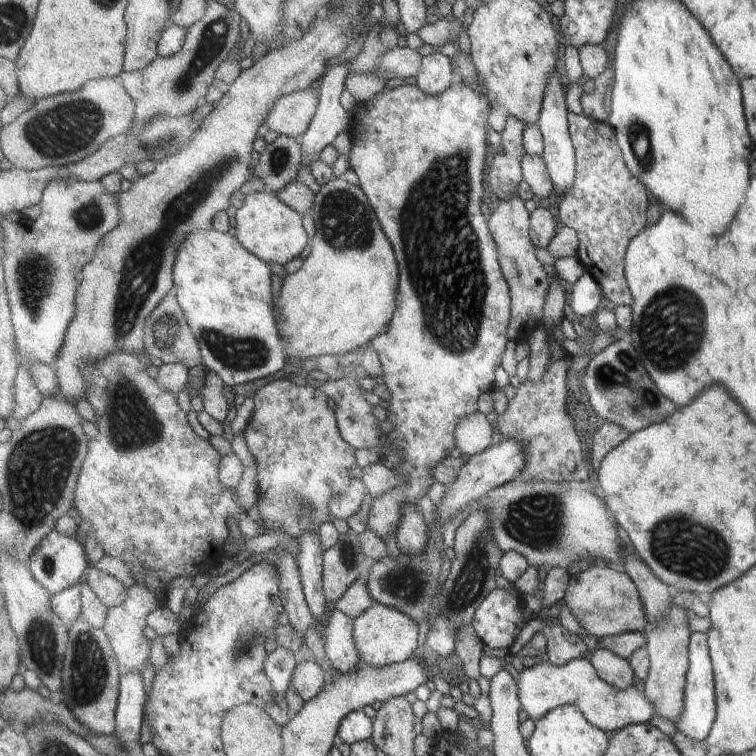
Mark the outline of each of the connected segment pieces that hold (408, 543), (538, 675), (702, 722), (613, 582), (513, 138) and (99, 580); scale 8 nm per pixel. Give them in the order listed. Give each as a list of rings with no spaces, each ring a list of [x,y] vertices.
[[[407,503],[402,508],[396,536],[401,553],[415,554],[425,550],[429,530],[418,505]]]
[[[575,659],[563,666],[555,666],[548,660],[537,660],[532,667],[525,667],[518,675],[516,683],[522,710],[534,722],[563,705],[577,705],[593,726],[607,732],[647,723],[654,715],[654,706],[642,693],[639,683],[620,691],[598,674],[590,659]]]
[[[691,633],[687,643],[688,667],[684,676],[683,710],[679,720],[675,722],[675,728],[684,735],[696,741],[703,741],[710,731],[714,714],[714,680],[710,663],[706,634]]]
[[[591,566],[571,576],[565,602],[580,620],[585,632],[599,639],[623,633],[642,633],[647,624],[634,581],[628,574],[613,571],[607,566]]]
[[[508,115],[506,129],[501,134],[502,153],[493,154],[491,169],[489,172],[488,183],[493,193],[501,201],[511,200],[511,197],[518,196],[519,185],[523,182],[522,160],[526,155],[524,147],[524,126],[518,118]]]
[[[96,566],[89,569],[88,583],[109,607],[123,606],[129,600],[129,589],[115,576],[99,570]]]

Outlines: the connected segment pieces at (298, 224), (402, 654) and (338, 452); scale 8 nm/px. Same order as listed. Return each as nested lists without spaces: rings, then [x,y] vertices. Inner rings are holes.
[[[253,191],[246,194],[244,205],[236,210],[235,236],[242,245],[266,263],[277,262],[286,265],[308,252],[311,236],[303,228],[302,214],[287,206],[277,194]]]
[[[375,602],[367,613],[354,620],[354,641],[360,660],[374,667],[386,667],[419,656],[417,621],[400,610]]]
[[[277,379],[269,382],[269,384],[262,387],[252,400],[254,405],[254,415],[248,422],[248,425],[243,430],[243,437],[248,446],[248,450],[254,456],[254,460],[257,464],[257,494],[258,498],[255,503],[259,510],[260,522],[265,524],[269,529],[281,530],[289,534],[295,540],[299,540],[303,533],[307,531],[319,532],[321,525],[333,520],[333,516],[330,511],[330,505],[335,497],[345,494],[347,489],[350,488],[354,481],[351,476],[351,468],[357,464],[355,459],[355,447],[351,446],[343,437],[342,432],[338,425],[338,418],[336,417],[331,400],[311,382],[307,385],[300,386],[291,380]]]

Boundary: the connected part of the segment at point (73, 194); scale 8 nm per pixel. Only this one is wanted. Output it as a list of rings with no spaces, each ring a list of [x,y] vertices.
[[[57,177],[52,180],[43,192],[42,201],[39,205],[41,213],[39,217],[32,220],[21,220],[19,223],[13,223],[9,220],[2,218],[2,227],[4,230],[4,269],[6,274],[6,285],[8,288],[10,305],[12,308],[12,321],[15,324],[15,334],[17,334],[18,352],[21,356],[25,356],[29,362],[33,363],[45,363],[55,368],[55,361],[57,360],[57,354],[65,342],[65,334],[67,334],[67,328],[69,324],[74,321],[75,314],[77,314],[77,297],[78,286],[80,285],[80,275],[84,270],[84,266],[93,261],[96,253],[98,252],[98,246],[102,242],[102,238],[115,230],[122,221],[122,210],[120,209],[119,197],[112,193],[103,183],[99,181],[80,181],[75,177]]]

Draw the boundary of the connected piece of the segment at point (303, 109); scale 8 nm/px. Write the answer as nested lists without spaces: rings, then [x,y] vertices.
[[[310,87],[304,91],[281,97],[266,118],[269,130],[279,135],[299,139],[309,130],[311,121],[318,111],[320,91]]]

